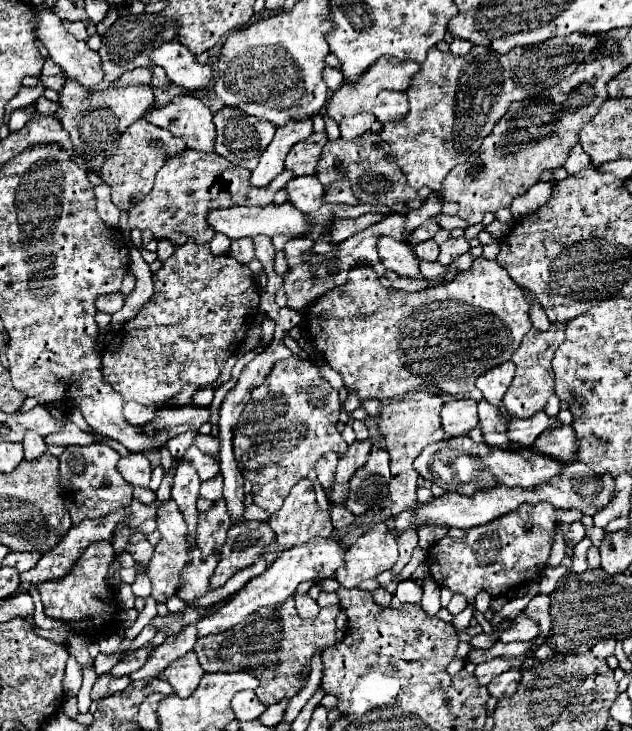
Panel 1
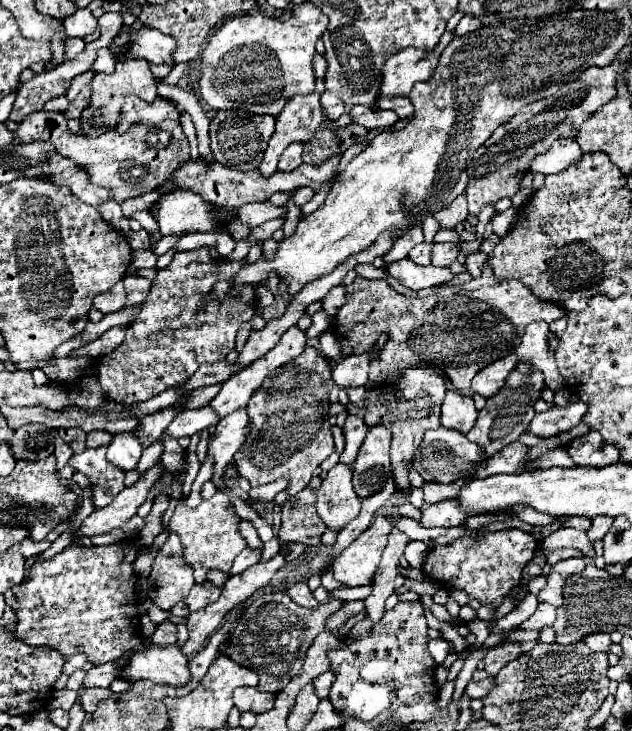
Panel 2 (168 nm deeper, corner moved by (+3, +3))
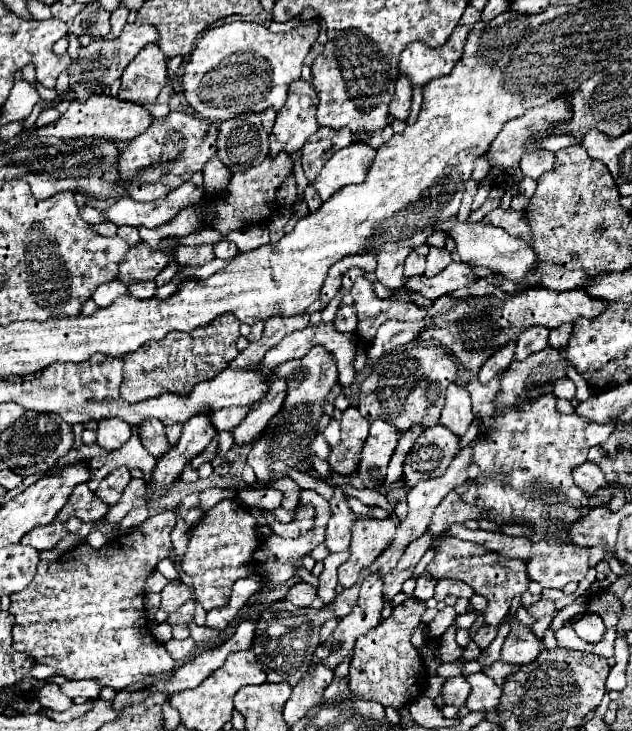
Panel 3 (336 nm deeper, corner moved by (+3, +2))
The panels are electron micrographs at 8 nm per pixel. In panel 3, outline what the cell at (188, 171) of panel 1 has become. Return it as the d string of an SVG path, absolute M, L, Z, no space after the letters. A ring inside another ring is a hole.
M364 142L350 144L338 150L322 168L320 176L312 186L316 186L322 200L328 200L340 186L348 184L362 184L370 162L374 160L376 150Z

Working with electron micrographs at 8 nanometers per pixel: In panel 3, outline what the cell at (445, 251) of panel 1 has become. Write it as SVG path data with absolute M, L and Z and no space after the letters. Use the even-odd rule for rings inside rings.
M430 248L430 254L426 256L426 276L440 274L448 264L452 262L452 256L446 248Z

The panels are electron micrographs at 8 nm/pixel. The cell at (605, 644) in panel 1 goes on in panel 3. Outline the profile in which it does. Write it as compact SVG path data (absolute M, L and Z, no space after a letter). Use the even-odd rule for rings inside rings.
M586 612L586 614L578 616L578 620L572 620L572 628L586 642L602 640L602 634L606 630L602 618L598 614L592 614L592 612Z

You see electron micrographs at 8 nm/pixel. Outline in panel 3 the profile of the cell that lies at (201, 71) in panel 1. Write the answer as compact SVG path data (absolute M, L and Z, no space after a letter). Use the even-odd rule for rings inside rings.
M126 24L118 38L108 40L108 42L104 38L94 38L86 48L80 48L78 60L68 68L70 90L74 92L74 100L84 104L92 94L102 94L104 92L102 88L110 88L116 80L120 80L126 66L134 60L134 56L148 42L158 42L158 34L156 34L156 30L152 30L152 26L148 26L148 24Z

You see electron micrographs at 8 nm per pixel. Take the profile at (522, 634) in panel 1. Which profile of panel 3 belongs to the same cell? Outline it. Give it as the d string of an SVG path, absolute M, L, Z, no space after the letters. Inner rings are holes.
M540 598L538 602L534 602L534 604L528 606L528 612L530 612L530 616L534 616L534 618L542 618L542 616L554 612L554 602Z

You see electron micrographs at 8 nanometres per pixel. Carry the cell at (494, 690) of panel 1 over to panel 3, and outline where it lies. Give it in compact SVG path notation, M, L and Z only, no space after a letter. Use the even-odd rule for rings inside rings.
M462 676L446 678L444 684L442 684L442 690L440 690L440 696L442 696L444 704L456 706L456 708L464 706L468 694L470 694L470 684Z

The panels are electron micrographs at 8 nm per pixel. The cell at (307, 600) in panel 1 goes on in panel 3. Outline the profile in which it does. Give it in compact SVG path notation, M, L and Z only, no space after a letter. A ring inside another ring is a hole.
M296 582L296 584L288 590L286 600L292 602L294 606L310 606L312 600L314 600L314 596L316 596L316 588L314 588L314 586L310 586L310 584L306 584L306 582Z

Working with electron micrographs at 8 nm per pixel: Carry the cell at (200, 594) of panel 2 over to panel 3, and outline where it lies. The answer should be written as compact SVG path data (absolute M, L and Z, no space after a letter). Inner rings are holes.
M188 600L188 602L184 602L176 612L172 612L172 614L168 614L168 624L170 626L174 626L174 624L190 624L194 620L194 602L192 600Z

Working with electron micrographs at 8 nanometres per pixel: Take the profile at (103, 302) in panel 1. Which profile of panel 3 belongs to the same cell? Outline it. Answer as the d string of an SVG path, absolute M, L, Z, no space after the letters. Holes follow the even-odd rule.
M112 280L112 282L106 282L106 284L98 286L96 292L92 294L92 300L102 308L102 306L110 306L110 302L114 302L114 298L126 296L126 294L128 294L128 288L124 286L124 282Z

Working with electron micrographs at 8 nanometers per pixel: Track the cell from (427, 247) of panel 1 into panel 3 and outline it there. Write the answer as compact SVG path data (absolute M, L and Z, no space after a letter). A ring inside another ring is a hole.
M414 250L410 252L410 256L406 258L406 266L404 266L404 278L412 278L412 276L422 276L424 274L424 256L416 254Z

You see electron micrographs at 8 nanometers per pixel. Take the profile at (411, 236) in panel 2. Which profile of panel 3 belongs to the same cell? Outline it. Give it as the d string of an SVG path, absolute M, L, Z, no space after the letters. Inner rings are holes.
M398 248L394 252L378 254L378 266L376 266L378 282L390 290L402 288L404 286L402 266L404 266L404 260L408 254L410 254L410 248Z

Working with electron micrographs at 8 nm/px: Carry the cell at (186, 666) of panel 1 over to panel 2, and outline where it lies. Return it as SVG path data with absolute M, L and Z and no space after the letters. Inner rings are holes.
M158 493L150 515L144 519L146 527L136 535L136 543L124 541L106 547L70 545L56 557L32 565L24 587L14 587L18 603L14 605L18 625L16 633L30 645L50 645L58 649L64 659L76 653L86 653L88 661L102 665L132 651L130 665L120 673L124 679L148 679L172 687L186 687L190 683L188 659L174 645L144 647L139 631L138 595L134 561L144 547L150 547L154 537L162 533L160 515L168 507L168 495Z

